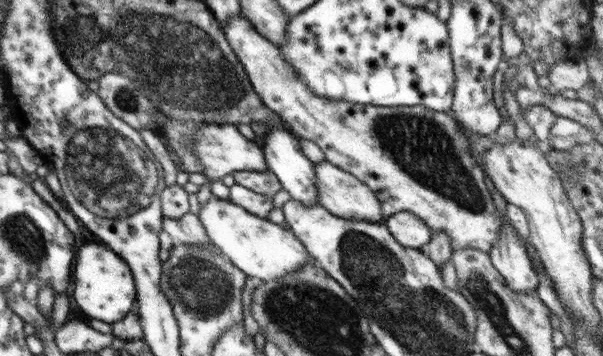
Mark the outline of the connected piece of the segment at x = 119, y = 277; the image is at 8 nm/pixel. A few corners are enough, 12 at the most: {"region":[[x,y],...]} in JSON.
{"region":[[82,244],[71,294],[86,316],[122,321],[136,296],[130,266]]}

